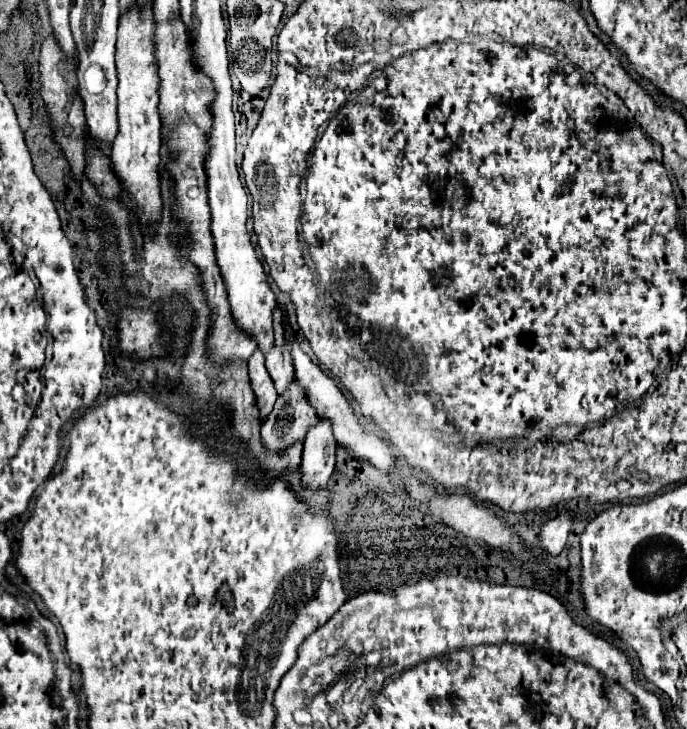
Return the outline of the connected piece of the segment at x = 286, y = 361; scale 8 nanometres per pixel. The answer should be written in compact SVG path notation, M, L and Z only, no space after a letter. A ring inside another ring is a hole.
M272 348L266 354L266 368L274 380L276 392L282 394L290 386L290 380L294 380L294 366L292 366L292 358L290 358L290 350ZM276 352L278 352L278 356L276 356Z

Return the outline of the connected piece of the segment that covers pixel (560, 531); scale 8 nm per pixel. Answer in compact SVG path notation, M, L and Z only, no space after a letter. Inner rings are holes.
M560 516L560 518L548 520L540 530L542 550L546 550L550 556L558 556L570 534L570 524L572 524L572 516Z

